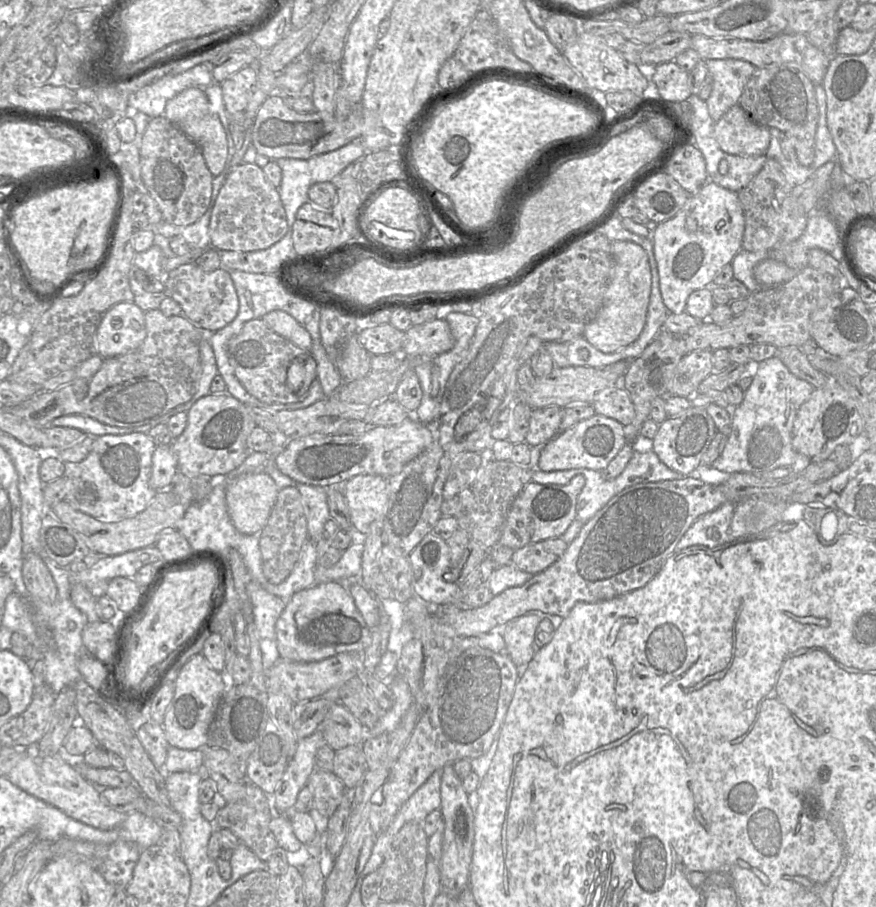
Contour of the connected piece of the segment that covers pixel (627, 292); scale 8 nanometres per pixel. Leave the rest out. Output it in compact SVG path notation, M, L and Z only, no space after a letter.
M615 241L611 244L612 270L602 304L596 314L584 328L583 337L597 350L614 353L633 343L641 334L645 323L651 293L651 272L648 255L638 244L630 241Z

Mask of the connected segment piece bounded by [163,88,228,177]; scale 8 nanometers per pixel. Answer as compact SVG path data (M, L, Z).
M188 88L182 91L167 102L163 115L201 148L207 167L214 177L222 173L228 154L228 142L219 117L209 108L204 89Z

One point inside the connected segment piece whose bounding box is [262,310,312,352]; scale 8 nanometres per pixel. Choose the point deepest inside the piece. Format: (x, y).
(281, 322)

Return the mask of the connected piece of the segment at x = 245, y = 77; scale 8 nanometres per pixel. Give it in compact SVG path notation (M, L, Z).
M245 67L221 83L223 102L227 113L243 112L253 95L256 73L252 67Z

